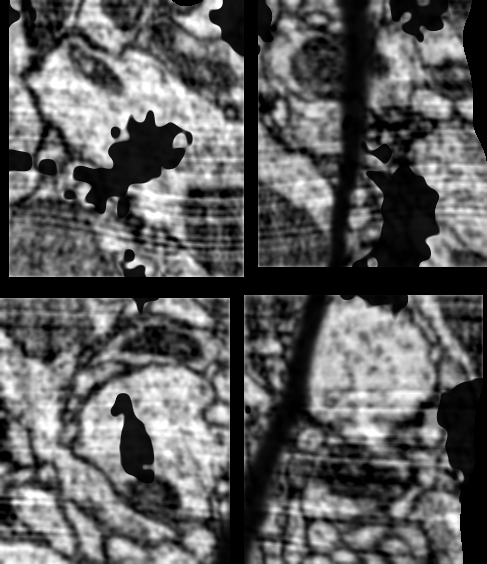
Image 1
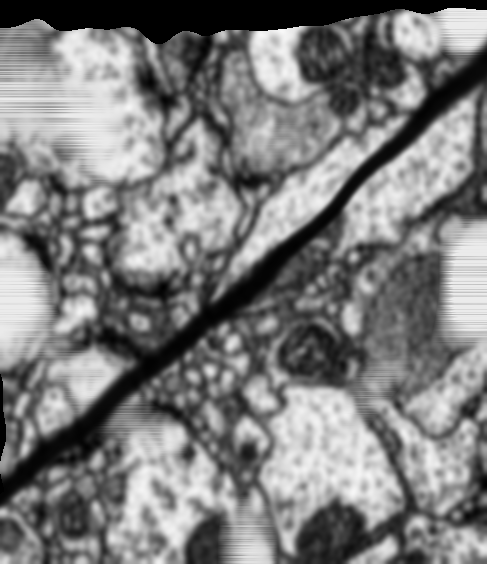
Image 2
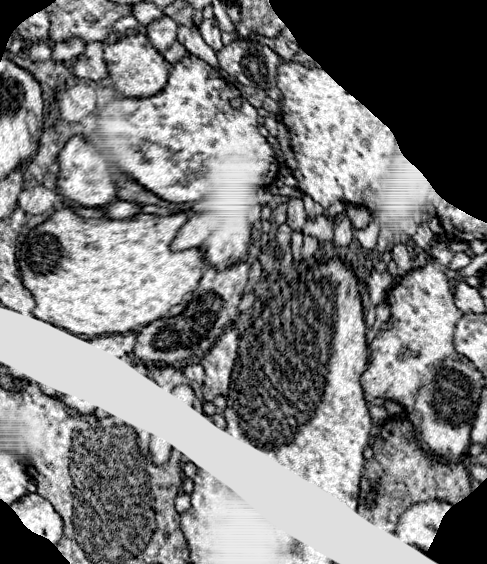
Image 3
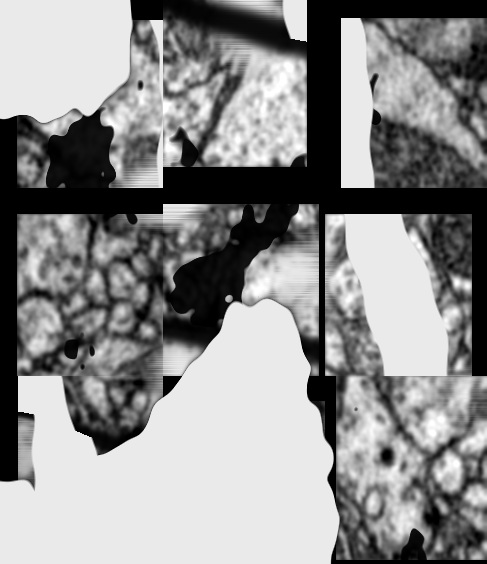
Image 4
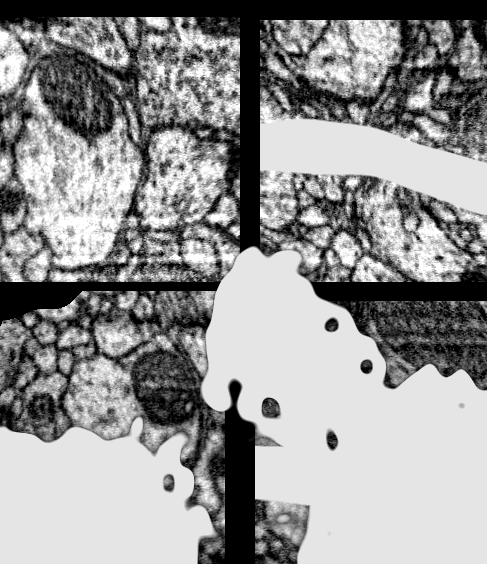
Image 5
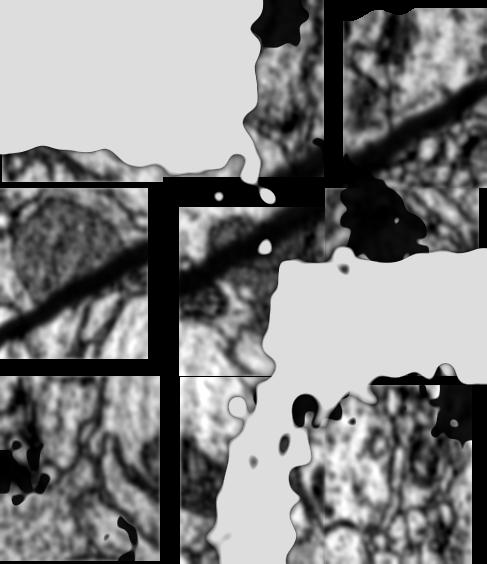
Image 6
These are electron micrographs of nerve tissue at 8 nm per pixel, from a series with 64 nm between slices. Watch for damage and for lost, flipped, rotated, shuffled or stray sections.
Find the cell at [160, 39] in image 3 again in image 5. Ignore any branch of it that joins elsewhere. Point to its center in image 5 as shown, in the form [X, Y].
[72, 335]

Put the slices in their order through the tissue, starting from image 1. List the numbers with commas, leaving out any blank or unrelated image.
1, 3, 6, 2, 4, 5

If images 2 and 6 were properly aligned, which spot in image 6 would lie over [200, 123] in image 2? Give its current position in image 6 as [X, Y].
[351, 79]

